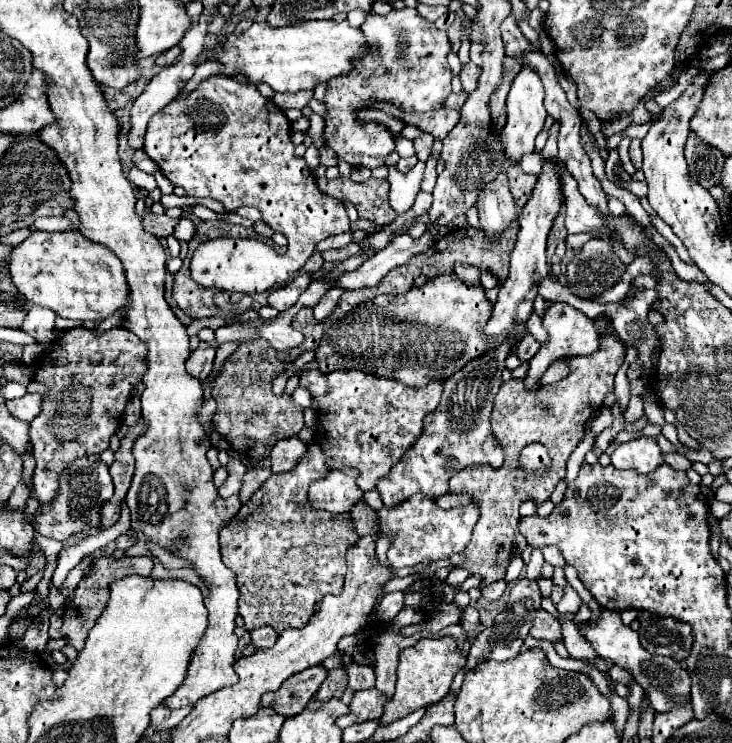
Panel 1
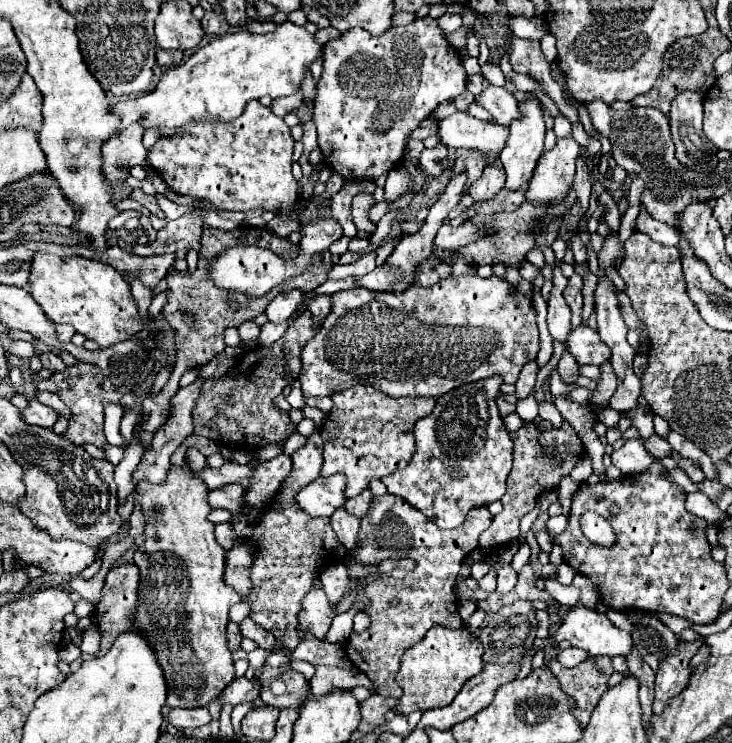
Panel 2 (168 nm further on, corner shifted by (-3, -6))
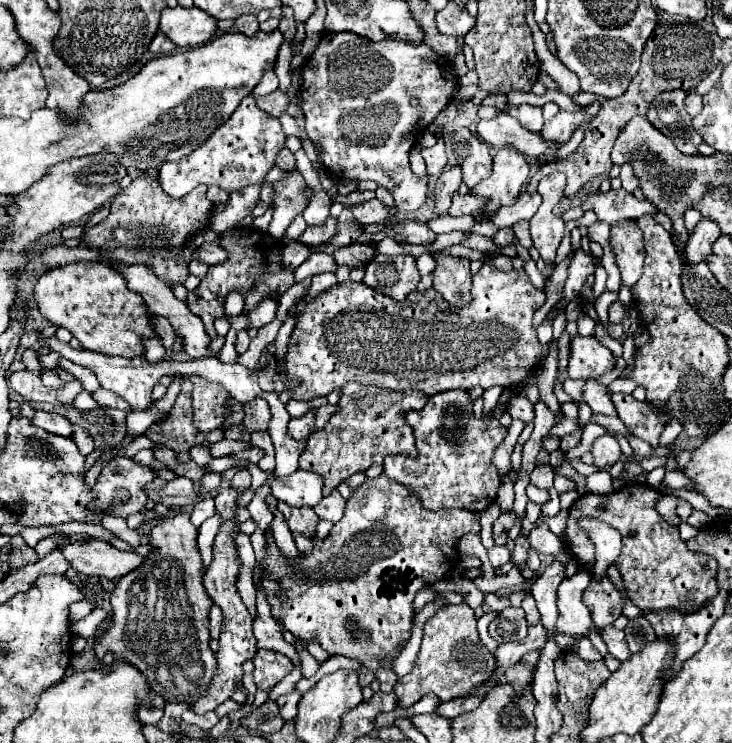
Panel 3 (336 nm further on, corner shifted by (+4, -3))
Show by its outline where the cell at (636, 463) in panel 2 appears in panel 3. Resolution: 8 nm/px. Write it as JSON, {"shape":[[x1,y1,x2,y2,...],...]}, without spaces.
{"shape":[[602,435,592,443,592,457,594,457,594,465,596,467,604,467,608,463,616,463,620,461,620,445,612,435]]}

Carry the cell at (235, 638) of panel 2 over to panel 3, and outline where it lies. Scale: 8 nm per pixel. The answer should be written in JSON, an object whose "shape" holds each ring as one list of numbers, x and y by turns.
{"shape":[[213,605,209,612,209,630,212,639,219,639,222,619,223,615,221,609]]}

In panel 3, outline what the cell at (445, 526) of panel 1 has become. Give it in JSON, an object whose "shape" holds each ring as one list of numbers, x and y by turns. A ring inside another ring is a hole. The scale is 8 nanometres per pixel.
{"shape":[[384,477,366,479,346,501,344,517,336,523,326,539,312,539,314,549,310,553,298,553,296,559,288,559,280,553,272,537,266,537,266,557,260,573,260,587,270,603,272,617,290,629,294,635,310,641,318,639,320,645,330,655,346,655,360,659,364,667,376,673,380,689,390,693,396,675,392,669,384,669,384,657,398,649,398,645,408,643,412,625,412,601,418,589,434,585,440,581,448,569,450,559,446,557,442,543,454,545,466,533,480,533,480,515,468,513,464,509,440,509,440,513,430,513,420,505,414,493,408,493,404,485],[354,617,358,631,348,631,346,619]]}

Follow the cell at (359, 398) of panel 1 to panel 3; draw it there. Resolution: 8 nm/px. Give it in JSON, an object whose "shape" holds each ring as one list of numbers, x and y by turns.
{"shape":[[348,383,342,387,340,411,324,425,324,429,310,435,304,453,300,455,300,469,314,471,324,477,324,495,338,487,346,477,366,471,372,463,382,463,386,455,412,455,414,435,412,427,406,423,404,413,410,409,422,409,428,395,406,389,388,391,378,387,366,387,362,383]]}

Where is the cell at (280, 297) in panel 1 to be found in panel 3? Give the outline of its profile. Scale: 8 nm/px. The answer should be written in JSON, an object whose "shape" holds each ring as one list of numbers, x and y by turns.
{"shape":[[262,299,252,311,248,311,248,327,264,327,268,325,270,321,274,321,276,317,276,309,278,309,278,303,274,299]]}

